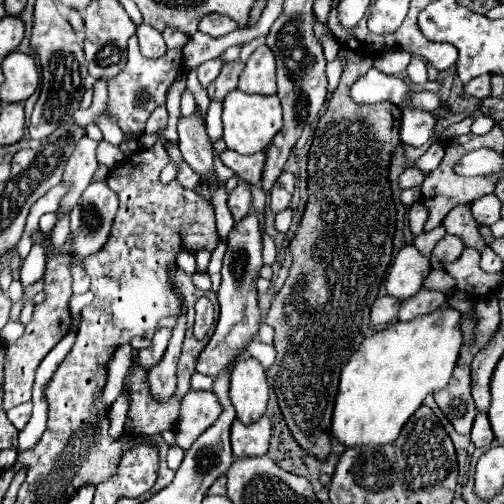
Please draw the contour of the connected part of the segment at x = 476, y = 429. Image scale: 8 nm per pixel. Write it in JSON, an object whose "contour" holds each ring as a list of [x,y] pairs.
{"contour":[[[486,413],[476,415],[470,437],[472,437],[472,443],[476,447],[488,447],[494,441],[494,433],[492,433],[492,427],[490,427],[490,421],[488,421]]]}

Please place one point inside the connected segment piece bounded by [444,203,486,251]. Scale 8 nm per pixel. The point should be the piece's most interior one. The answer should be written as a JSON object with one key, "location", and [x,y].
{"location":[459,221]}

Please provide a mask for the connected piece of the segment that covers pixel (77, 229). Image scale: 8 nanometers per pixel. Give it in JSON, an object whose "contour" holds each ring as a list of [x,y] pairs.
{"contour":[[[106,177],[92,181],[70,213],[70,229],[76,233],[74,249],[88,255],[104,245],[118,211],[118,195],[106,185]]]}

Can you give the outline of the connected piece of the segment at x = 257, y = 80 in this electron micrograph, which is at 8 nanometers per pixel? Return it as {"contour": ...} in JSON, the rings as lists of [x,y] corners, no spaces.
{"contour":[[[262,45],[246,61],[246,67],[240,75],[238,89],[246,93],[274,95],[276,93],[276,59],[272,51]]]}

